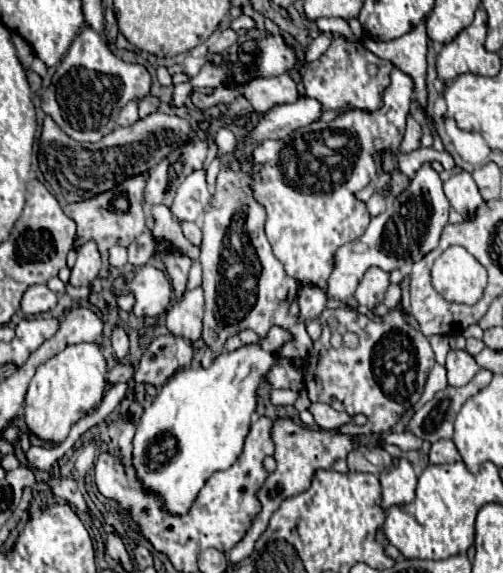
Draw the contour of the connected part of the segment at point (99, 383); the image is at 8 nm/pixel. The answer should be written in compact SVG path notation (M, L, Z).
M98 344L66 346L58 356L36 368L36 374L26 392L26 424L30 434L40 440L60 444L66 440L72 424L84 418L102 402L106 386L106 360Z

